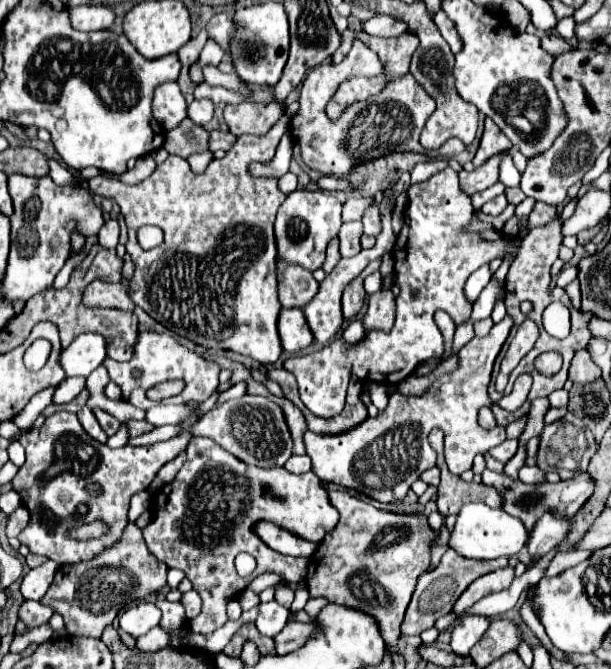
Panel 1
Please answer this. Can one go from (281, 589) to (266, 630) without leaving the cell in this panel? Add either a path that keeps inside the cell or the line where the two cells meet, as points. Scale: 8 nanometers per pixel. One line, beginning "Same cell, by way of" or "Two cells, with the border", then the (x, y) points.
Two cells, with the border (274, 599), (279, 604), (281, 604), (281, 606), (285, 606), (285, 608), (290, 609)

